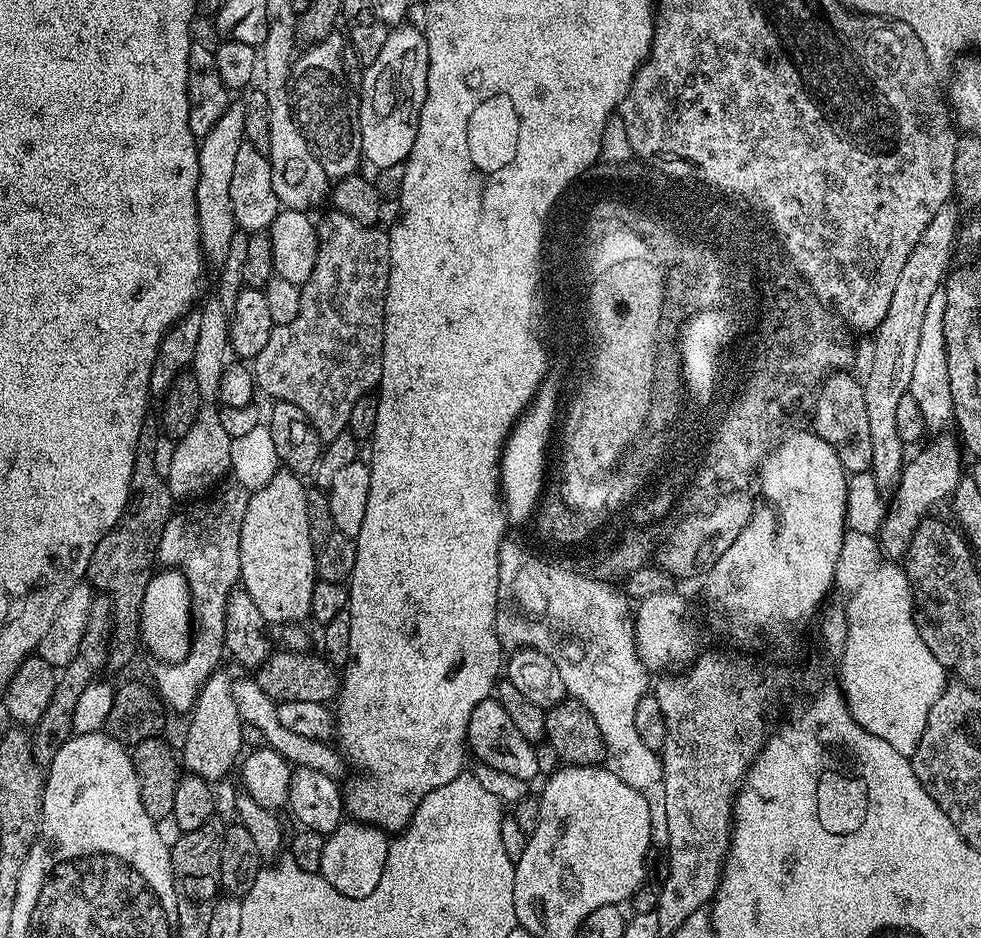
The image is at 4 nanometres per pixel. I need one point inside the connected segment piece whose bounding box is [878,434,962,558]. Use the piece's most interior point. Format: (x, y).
(935, 472)

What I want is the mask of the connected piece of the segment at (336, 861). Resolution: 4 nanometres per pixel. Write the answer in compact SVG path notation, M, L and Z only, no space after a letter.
M344 822L339 829L327 837L322 850L322 866L319 875L323 876L338 894L346 898L361 900L374 890L378 890L378 882L382 882L382 870L386 870L388 857L389 833L381 828L373 828L363 822Z

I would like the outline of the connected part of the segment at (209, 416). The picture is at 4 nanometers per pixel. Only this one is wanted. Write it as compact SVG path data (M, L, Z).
M201 407L198 418L190 430L175 443L172 463L166 472L168 489L171 490L173 499L177 501L190 498L197 499L205 495L224 474L231 471L233 437L228 435L222 424L219 409L216 407Z

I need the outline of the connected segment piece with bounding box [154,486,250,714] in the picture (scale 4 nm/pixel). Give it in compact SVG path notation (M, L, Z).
M239 486L231 487L217 496L212 494L193 503L193 508L173 511L172 517L166 522L160 543L159 563L175 566L188 580L191 596L191 644L189 653L182 661L176 664L161 663L157 667L154 688L171 711L173 708L183 714L191 713L200 687L207 682L209 674L221 667L220 655L223 657L226 652L226 606L229 596L241 583L240 535L250 492Z

